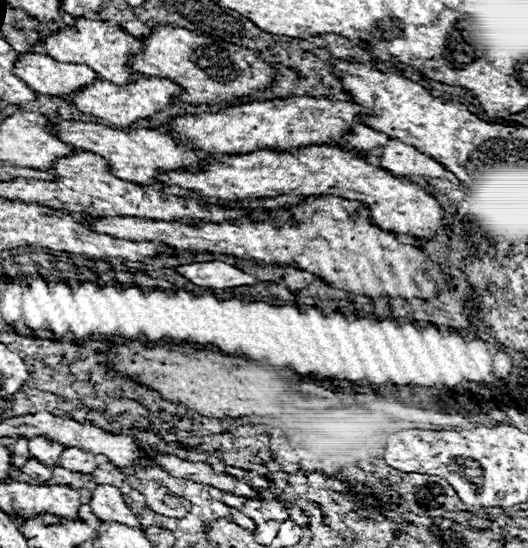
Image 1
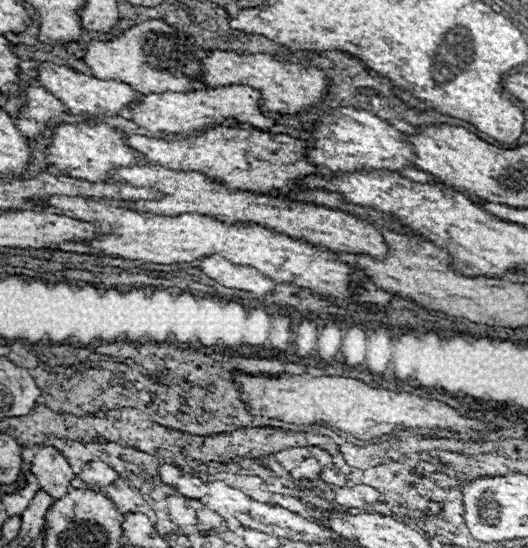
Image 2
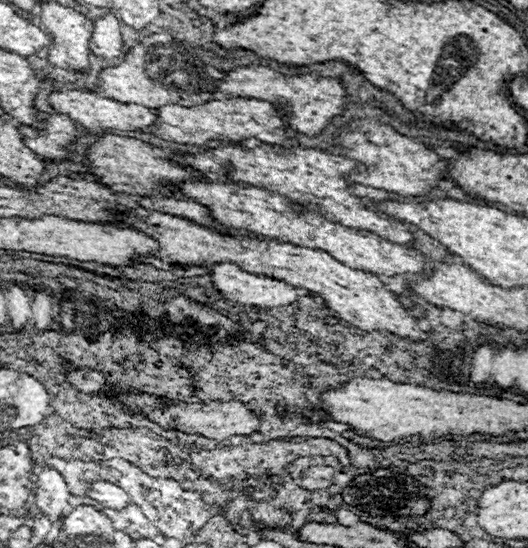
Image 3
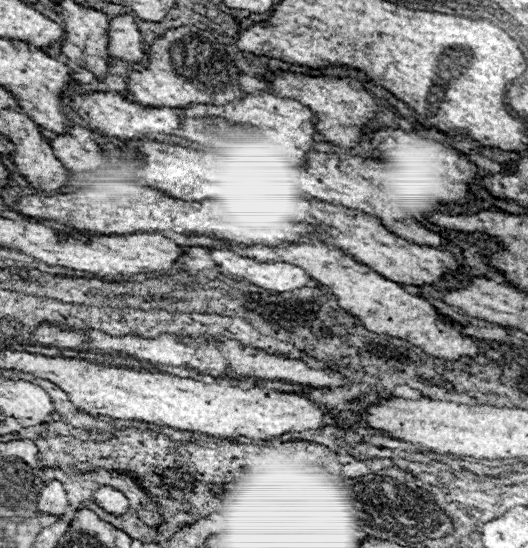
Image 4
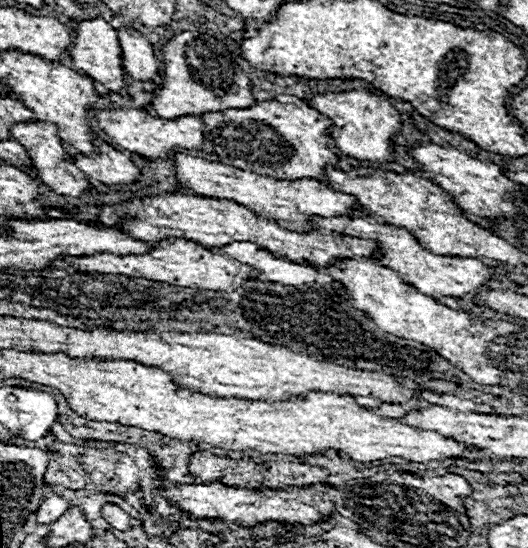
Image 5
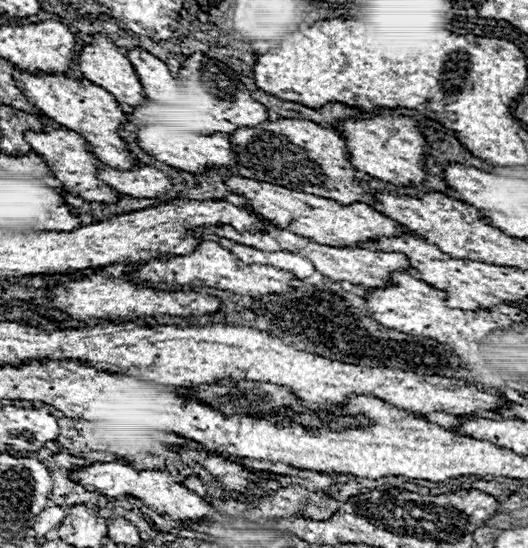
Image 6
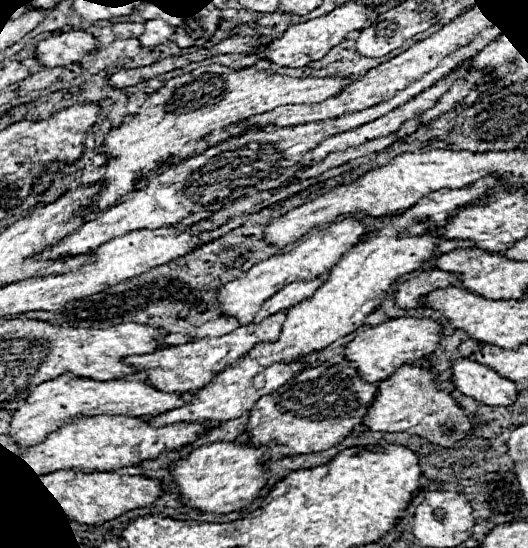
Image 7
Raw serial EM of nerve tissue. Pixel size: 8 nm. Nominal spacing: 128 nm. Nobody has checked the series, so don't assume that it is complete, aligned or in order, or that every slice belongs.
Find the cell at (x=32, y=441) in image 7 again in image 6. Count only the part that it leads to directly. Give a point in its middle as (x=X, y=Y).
(x=472, y=285)

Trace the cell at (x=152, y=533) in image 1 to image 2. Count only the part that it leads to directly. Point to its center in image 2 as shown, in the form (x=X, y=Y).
(x=179, y=543)

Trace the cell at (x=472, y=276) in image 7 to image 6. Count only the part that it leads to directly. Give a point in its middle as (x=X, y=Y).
(x=65, y=152)

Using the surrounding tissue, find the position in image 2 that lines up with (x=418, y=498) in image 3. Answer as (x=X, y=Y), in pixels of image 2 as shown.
(x=414, y=509)

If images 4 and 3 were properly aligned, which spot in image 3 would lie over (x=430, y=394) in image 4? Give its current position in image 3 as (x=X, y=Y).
(x=436, y=388)

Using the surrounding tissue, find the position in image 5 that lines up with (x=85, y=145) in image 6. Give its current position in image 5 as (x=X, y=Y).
(x=82, y=144)

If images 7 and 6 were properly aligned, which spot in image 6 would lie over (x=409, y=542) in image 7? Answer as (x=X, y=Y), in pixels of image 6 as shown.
(x=302, y=14)

